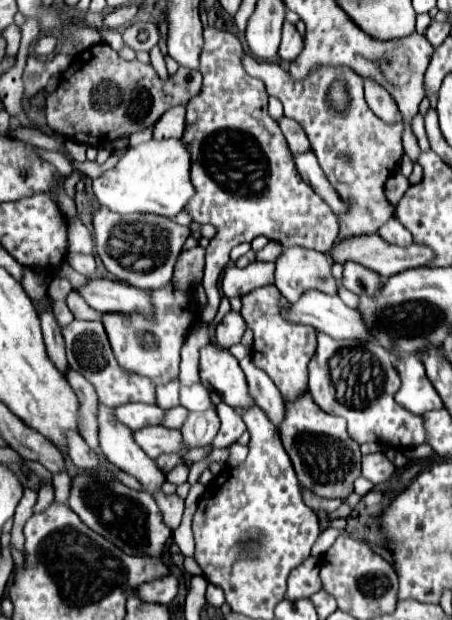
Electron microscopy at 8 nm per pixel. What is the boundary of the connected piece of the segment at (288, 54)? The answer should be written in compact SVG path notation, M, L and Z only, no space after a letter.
M285 21L283 39L281 39L281 45L279 45L279 57L285 59L285 61L293 61L301 53L301 49L303 49L301 33L297 33L293 23Z

